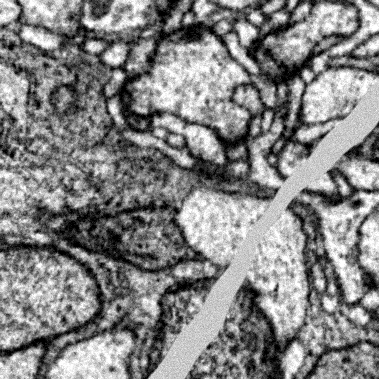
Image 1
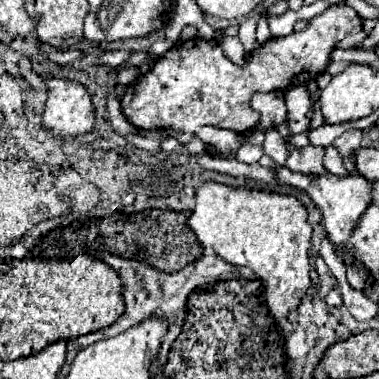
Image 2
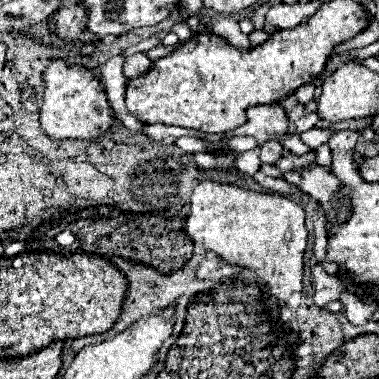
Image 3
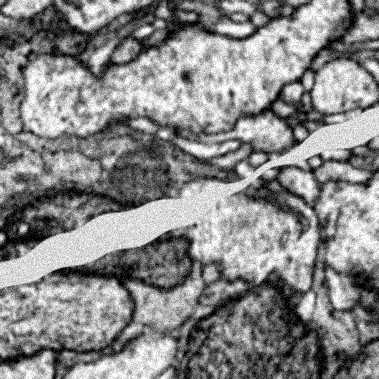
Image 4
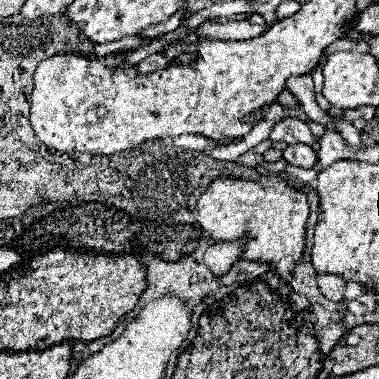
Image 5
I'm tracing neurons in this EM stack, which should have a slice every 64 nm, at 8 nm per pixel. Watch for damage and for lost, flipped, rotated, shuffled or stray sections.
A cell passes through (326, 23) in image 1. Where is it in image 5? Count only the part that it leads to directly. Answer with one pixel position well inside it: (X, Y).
(80, 103)

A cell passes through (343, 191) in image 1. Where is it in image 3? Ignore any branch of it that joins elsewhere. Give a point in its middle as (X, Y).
(324, 155)

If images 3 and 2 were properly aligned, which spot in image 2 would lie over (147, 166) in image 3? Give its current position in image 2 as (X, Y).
(141, 171)

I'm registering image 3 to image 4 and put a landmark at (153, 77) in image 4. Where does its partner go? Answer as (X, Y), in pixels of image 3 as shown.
(168, 86)

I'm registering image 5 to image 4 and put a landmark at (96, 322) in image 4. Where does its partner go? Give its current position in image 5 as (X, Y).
(105, 309)

